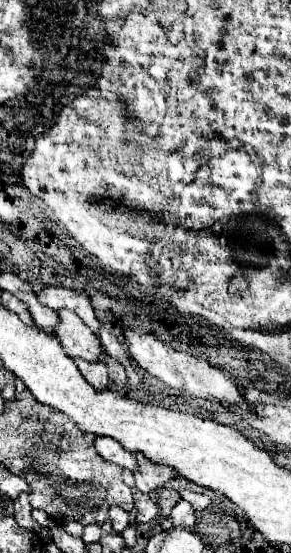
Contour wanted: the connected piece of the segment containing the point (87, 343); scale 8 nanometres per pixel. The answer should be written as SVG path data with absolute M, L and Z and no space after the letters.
M61 309L57 315L59 323L55 325L55 335L59 337L63 351L73 359L79 357L85 361L99 361L103 349L95 333L69 309Z

